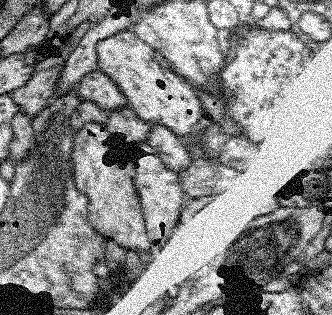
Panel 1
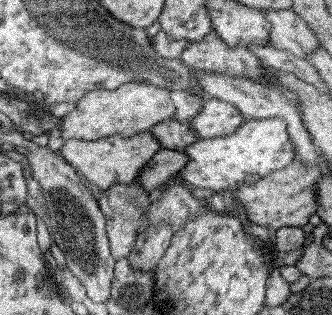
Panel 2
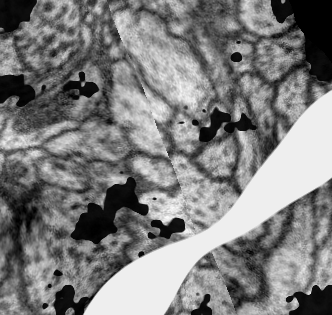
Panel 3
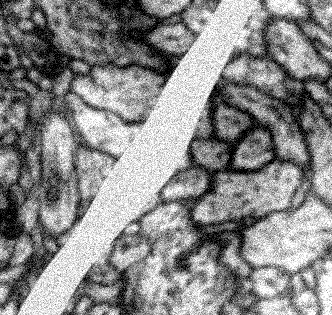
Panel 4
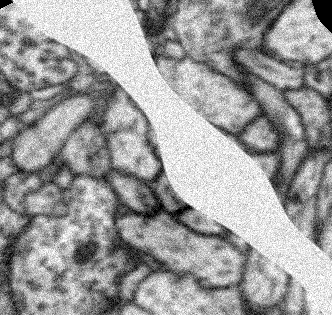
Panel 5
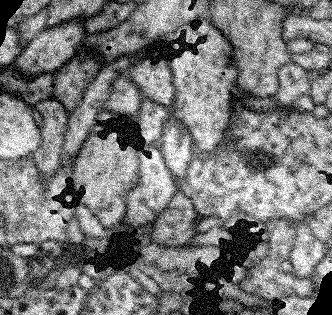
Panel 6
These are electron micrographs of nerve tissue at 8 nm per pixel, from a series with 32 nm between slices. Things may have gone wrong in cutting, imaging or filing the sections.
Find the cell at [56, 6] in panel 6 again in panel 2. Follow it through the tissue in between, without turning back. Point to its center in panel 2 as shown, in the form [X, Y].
[289, 32]

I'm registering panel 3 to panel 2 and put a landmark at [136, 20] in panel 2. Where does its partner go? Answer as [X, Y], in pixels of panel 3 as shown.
[248, 17]

